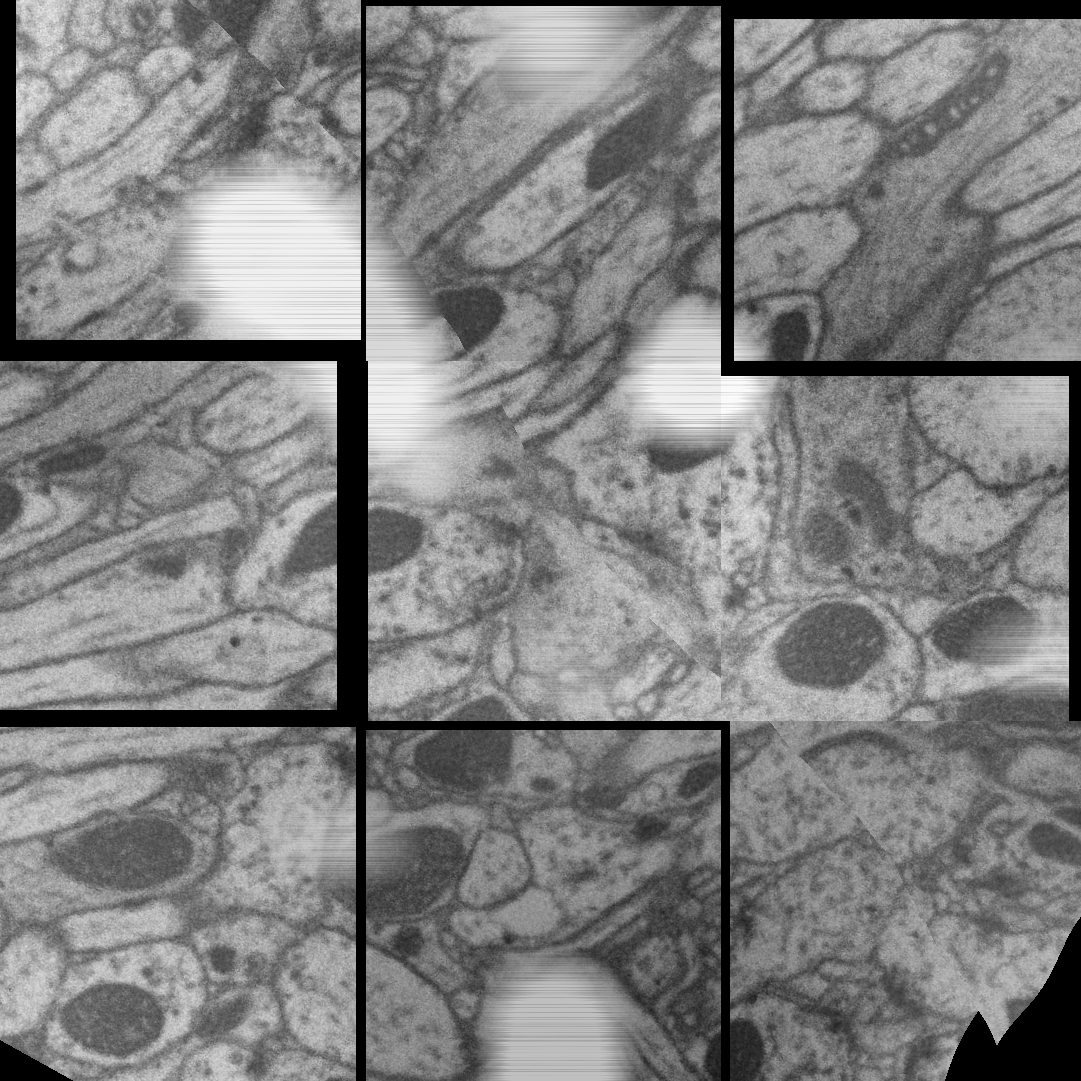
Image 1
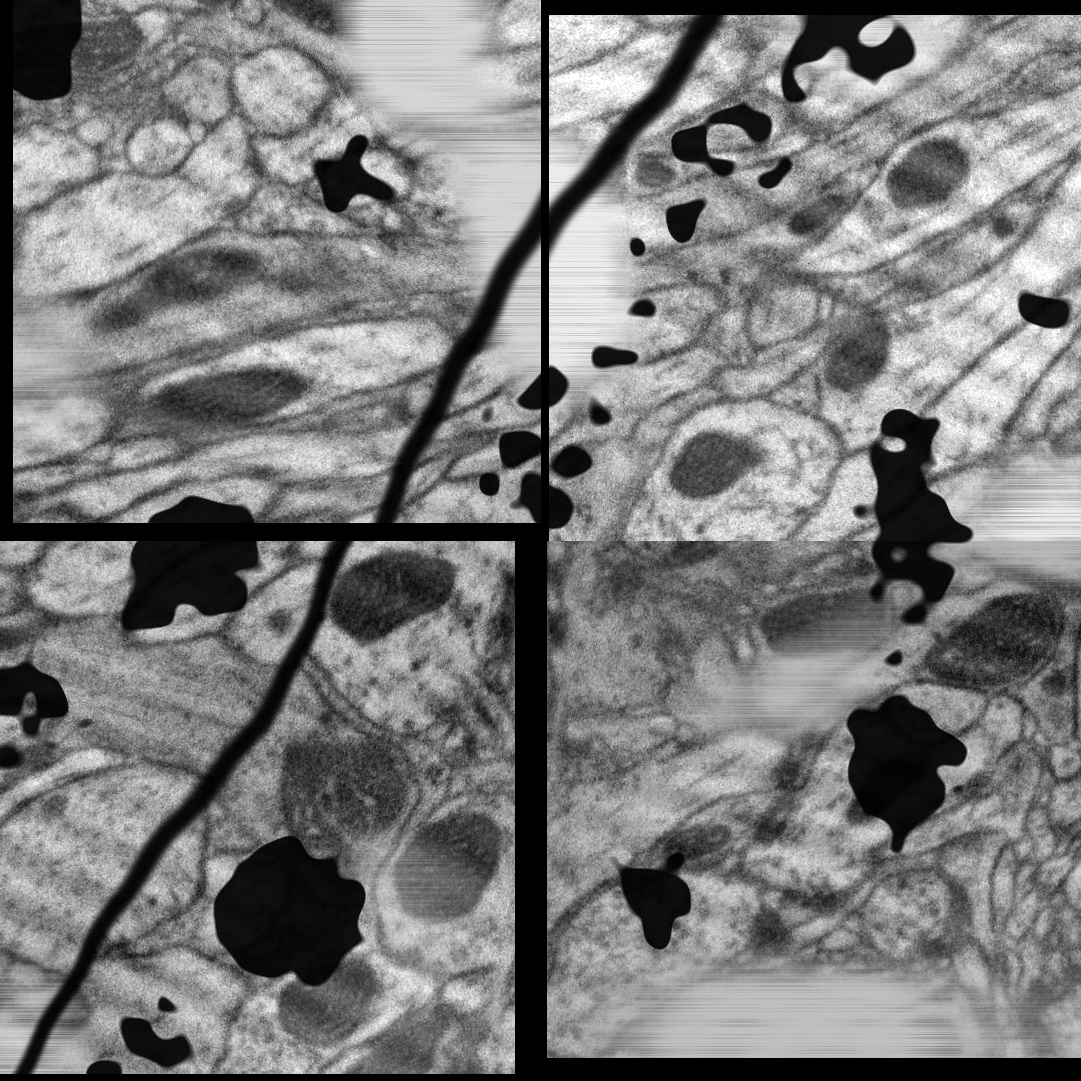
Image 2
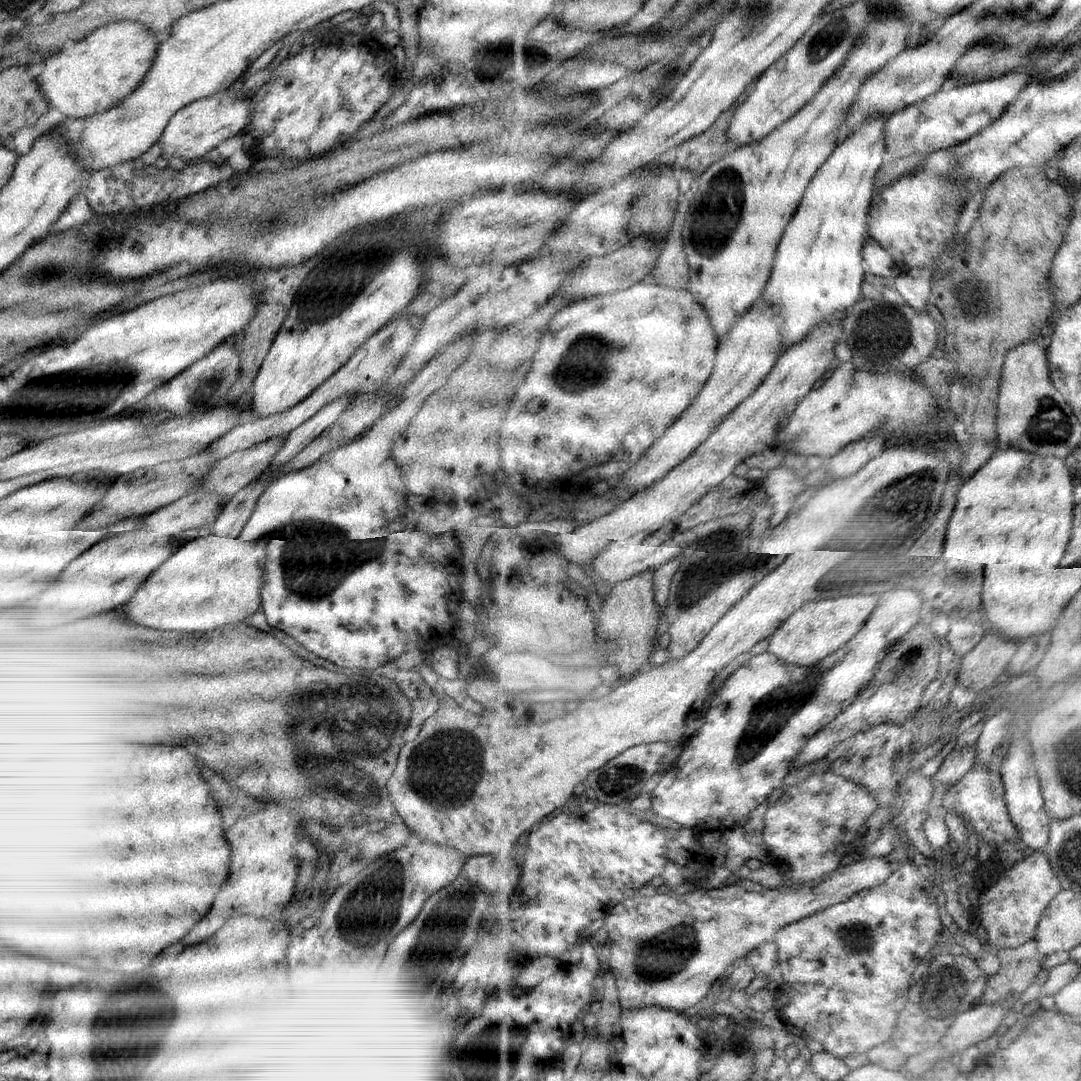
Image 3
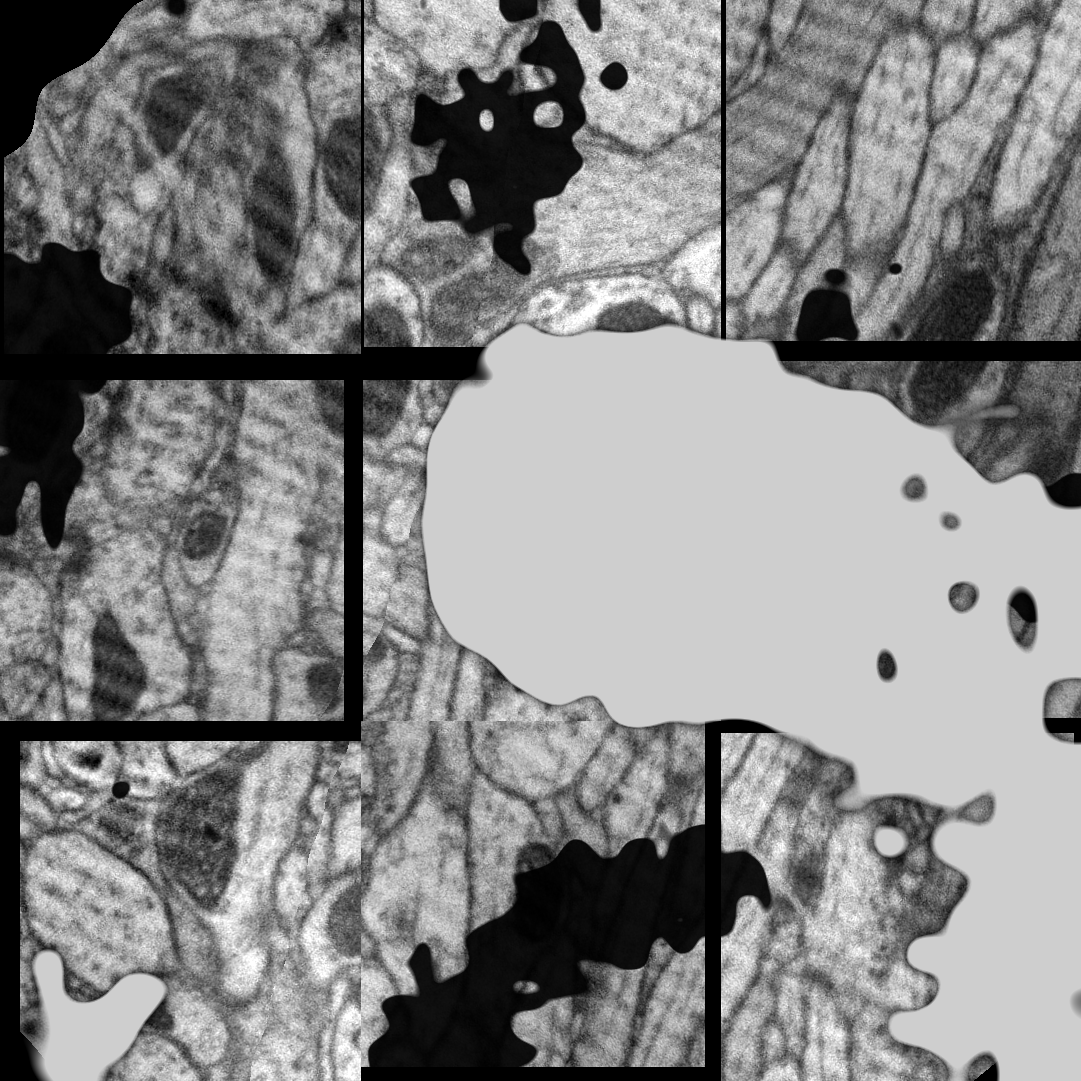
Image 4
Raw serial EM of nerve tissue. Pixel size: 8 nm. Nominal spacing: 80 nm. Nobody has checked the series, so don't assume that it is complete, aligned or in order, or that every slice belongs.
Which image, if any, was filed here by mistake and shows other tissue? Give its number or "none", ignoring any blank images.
none

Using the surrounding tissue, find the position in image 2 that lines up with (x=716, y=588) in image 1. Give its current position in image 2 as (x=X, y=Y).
(x=497, y=711)

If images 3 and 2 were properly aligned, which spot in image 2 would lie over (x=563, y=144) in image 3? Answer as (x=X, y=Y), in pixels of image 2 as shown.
(x=684, y=255)

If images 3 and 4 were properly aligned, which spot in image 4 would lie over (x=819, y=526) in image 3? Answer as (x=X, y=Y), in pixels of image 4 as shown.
(x=265, y=806)

